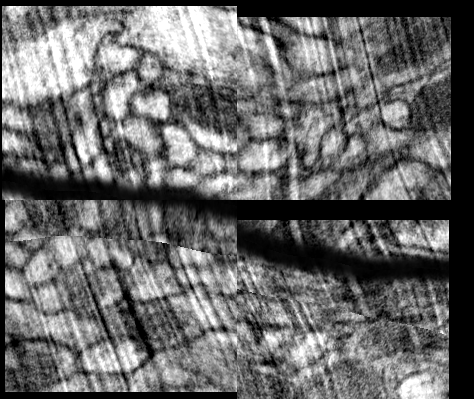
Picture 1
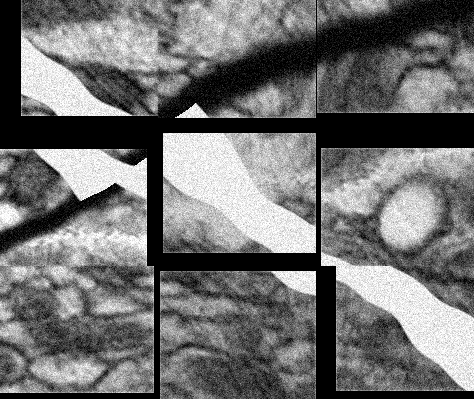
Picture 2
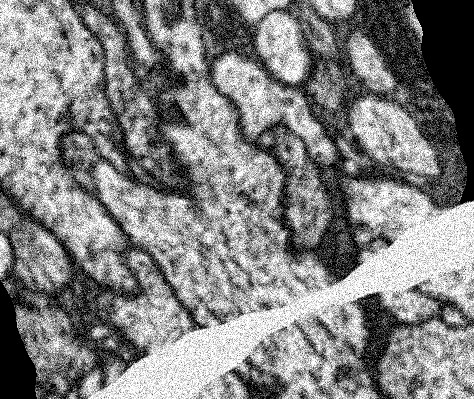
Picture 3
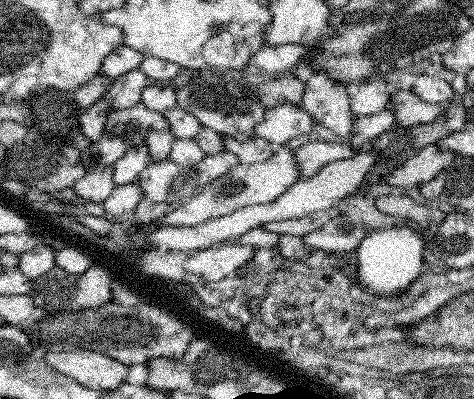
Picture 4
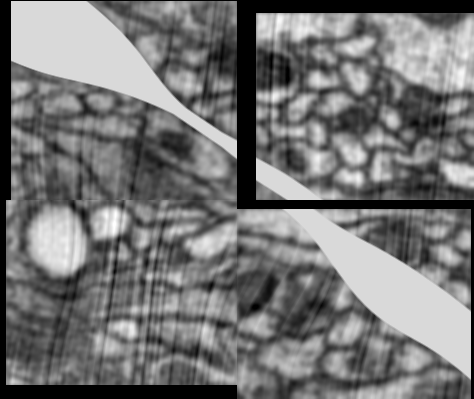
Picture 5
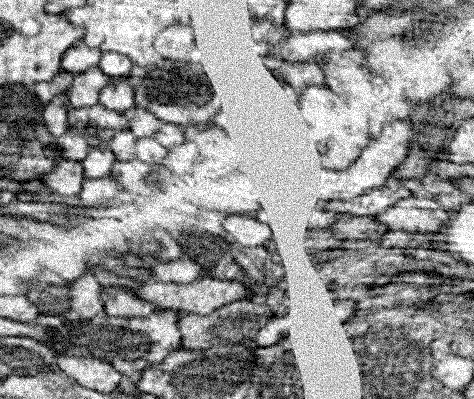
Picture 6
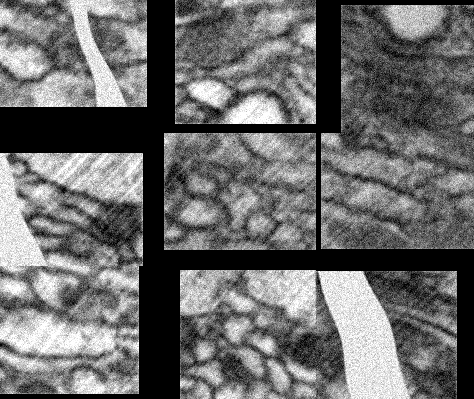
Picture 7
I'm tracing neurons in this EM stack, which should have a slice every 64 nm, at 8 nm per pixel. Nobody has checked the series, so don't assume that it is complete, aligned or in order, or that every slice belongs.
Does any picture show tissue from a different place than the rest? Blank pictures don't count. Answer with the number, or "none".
3

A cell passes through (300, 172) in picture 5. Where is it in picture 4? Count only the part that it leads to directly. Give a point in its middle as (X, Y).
(161, 181)

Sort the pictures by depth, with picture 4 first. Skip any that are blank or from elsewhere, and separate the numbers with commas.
4, 6, 2, 1, 7, 5

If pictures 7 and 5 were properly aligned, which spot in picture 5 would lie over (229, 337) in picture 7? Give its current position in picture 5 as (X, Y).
(366, 90)

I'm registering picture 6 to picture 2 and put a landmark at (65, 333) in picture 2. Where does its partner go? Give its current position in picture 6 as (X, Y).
(89, 331)

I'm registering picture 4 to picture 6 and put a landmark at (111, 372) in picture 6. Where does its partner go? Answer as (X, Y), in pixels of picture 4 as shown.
(118, 363)

